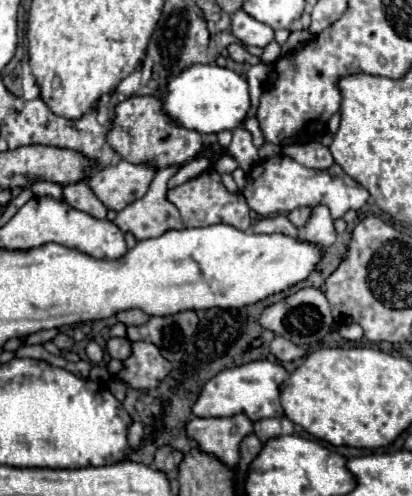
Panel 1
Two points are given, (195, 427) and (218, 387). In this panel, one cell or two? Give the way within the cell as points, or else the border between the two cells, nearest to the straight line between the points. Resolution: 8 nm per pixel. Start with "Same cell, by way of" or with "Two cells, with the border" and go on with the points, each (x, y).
Two cells, with the border (193, 415), (202, 418), (221, 418), (244, 413), (253, 423)

